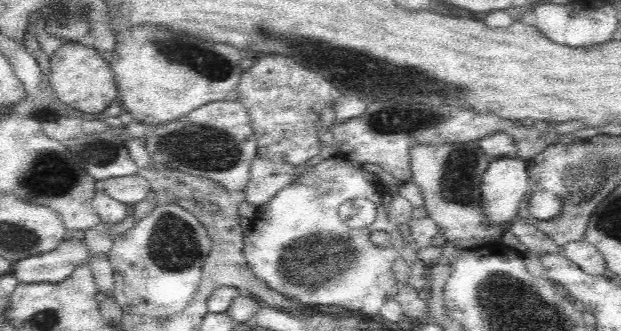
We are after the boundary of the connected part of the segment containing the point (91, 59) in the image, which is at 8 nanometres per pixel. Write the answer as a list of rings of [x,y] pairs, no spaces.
[[[65,43],[61,45],[55,53],[50,57],[51,74],[48,76],[48,85],[54,96],[59,101],[67,104],[71,111],[79,111],[80,113],[101,113],[107,109],[111,102],[118,97],[117,83],[110,69],[109,63],[95,48],[83,47],[81,43]]]

